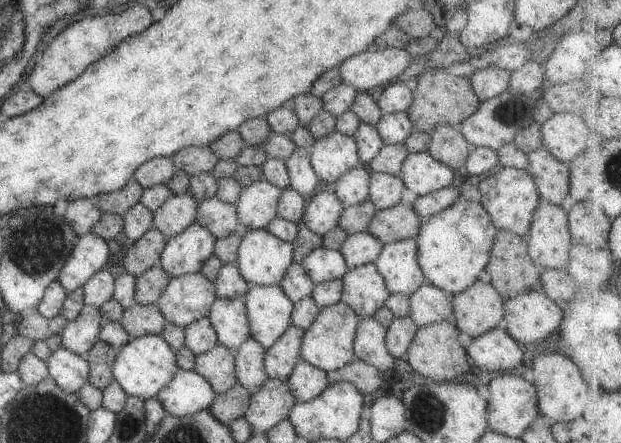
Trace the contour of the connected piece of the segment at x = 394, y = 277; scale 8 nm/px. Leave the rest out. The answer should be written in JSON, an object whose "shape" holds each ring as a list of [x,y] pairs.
{"shape":[[[414,237],[382,245],[373,263],[389,293],[410,296],[415,288],[425,282],[416,260],[416,253]]]}

